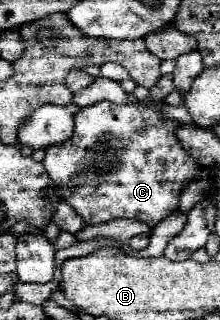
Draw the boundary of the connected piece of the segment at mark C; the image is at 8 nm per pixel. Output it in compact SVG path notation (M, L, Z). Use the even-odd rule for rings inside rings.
M101 101L81 109L75 115L75 135L69 141L47 147L43 165L57 187L57 195L67 205L71 205L89 225L107 223L113 219L137 219L149 227L155 227L177 209L181 191L201 171L195 159L179 145L175 137L179 123L161 121L159 105L161 103L115 107L109 101Z

